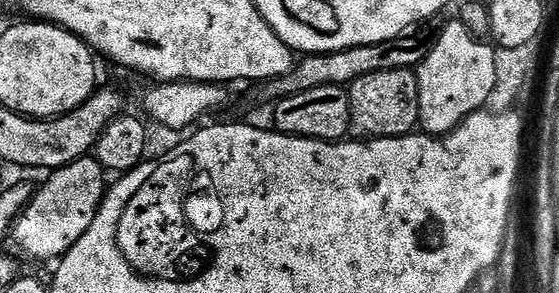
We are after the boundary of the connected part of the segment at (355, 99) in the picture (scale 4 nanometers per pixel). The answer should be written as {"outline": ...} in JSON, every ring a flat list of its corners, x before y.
{"outline":[[388,69,380,73,368,73,368,77,360,77,349,84,350,92,350,135,358,141,372,139,395,139,397,135,411,134,419,126,418,110,418,76,413,70]]}

